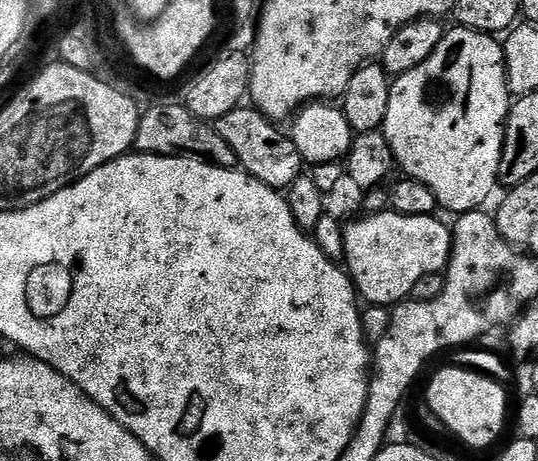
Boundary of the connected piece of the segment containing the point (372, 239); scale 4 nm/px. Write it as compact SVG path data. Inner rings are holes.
M383 211L381 213L372 213L369 215L359 216L359 221L354 221L349 226L348 224L343 228L343 243L344 243L344 268L350 275L350 280L353 281L355 290L366 305L385 305L393 307L409 298L414 292L416 282L419 279L424 279L424 275L429 273L442 273L445 270L446 264L450 261L450 242L452 240L452 229L449 224L445 225L442 221L437 221L437 216L431 215L425 217L424 215L404 215L402 213L395 213L393 211Z

